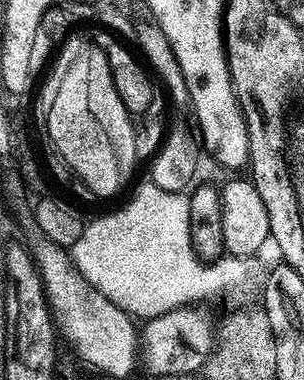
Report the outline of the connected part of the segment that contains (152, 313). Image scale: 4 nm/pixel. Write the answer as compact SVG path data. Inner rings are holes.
M143 180L120 210L88 221L69 253L79 274L88 284L136 320L156 318L178 306L202 303L202 298L211 298L222 290L231 290L238 282L247 282L251 278L252 263L248 259L234 256L224 256L218 260L201 258L191 239L188 195L165 192L165 188L157 188L157 184L149 180Z

